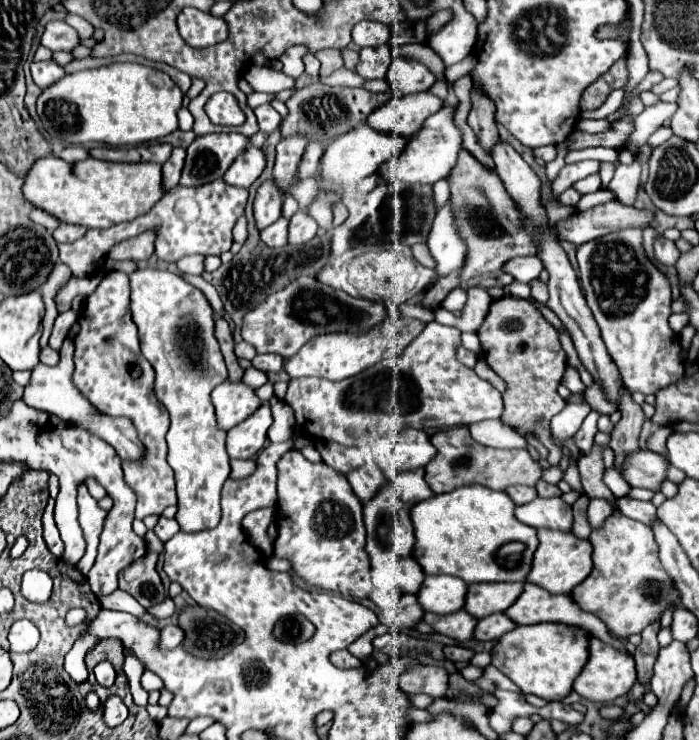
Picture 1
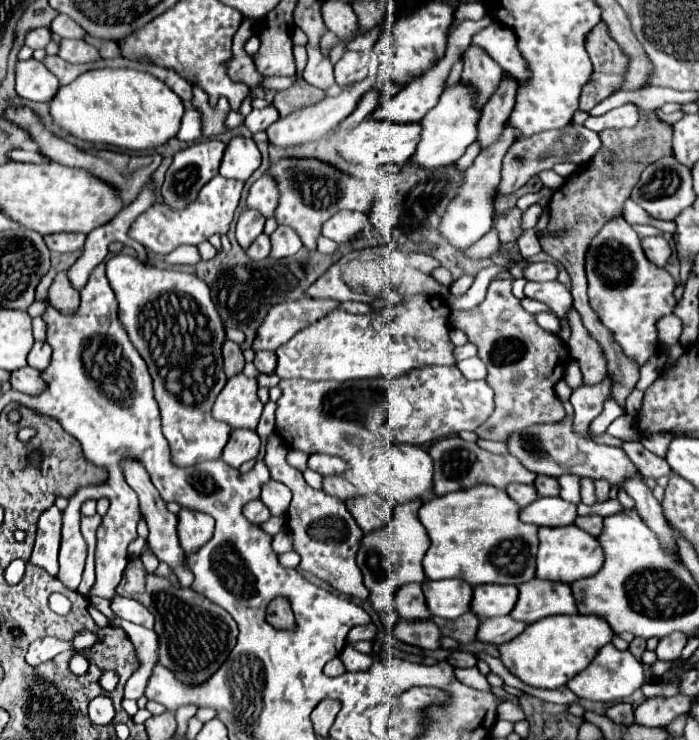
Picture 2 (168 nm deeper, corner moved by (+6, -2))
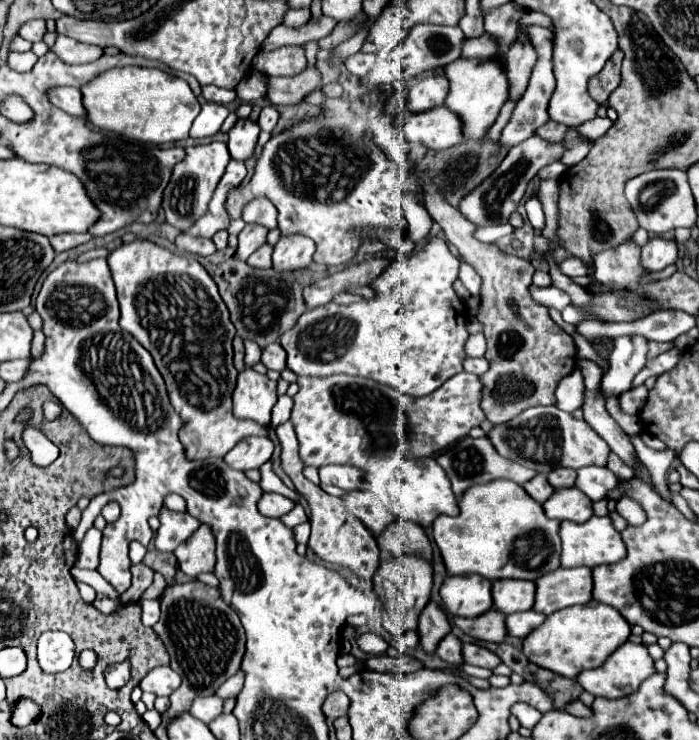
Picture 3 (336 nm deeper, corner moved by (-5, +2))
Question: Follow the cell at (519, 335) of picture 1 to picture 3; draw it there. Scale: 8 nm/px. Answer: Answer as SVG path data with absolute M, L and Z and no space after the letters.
M427 185L427 211L431 215L433 221L437 221L443 227L445 239L457 247L459 255L463 257L465 263L469 263L481 277L483 277L483 285L481 285L481 307L479 313L475 315L477 321L483 325L483 335L487 339L487 353L485 359L489 359L491 367L485 375L481 375L481 381L485 385L483 389L483 401L481 407L487 415L487 419L493 425L499 423L507 423L511 421L511 417L517 417L519 413L523 413L523 409L527 407L535 407L535 405L555 405L555 389L557 383L575 371L575 355L577 355L577 347L575 341L569 333L565 333L551 317L547 307L535 303L527 291L527 287L531 285L531 277L535 273L533 265L525 259L519 259L515 255L507 255L503 251L499 251L495 245L485 245L479 243L473 233L475 233L475 225L471 225L457 209L453 209L443 195L439 195L439 189L435 185Z

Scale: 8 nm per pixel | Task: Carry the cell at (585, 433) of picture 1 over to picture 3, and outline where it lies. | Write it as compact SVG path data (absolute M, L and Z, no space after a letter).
M639 335L617 337L615 349L609 357L609 371L603 375L599 391L605 399L619 397L631 389L635 375L647 363L647 339Z

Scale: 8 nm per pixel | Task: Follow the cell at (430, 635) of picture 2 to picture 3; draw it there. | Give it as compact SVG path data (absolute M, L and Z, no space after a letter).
M447 633L447 637L443 637L443 641L439 641L435 653L443 661L447 661L451 665L463 663L463 657L461 657L461 639L455 633Z

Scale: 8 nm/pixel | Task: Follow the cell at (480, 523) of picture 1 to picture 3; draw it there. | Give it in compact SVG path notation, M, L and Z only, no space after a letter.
M507 479L487 485L473 485L459 499L459 515L439 515L433 521L433 541L439 547L449 575L477 573L489 581L529 579L551 573L559 567L559 521L547 519L543 507L527 491Z

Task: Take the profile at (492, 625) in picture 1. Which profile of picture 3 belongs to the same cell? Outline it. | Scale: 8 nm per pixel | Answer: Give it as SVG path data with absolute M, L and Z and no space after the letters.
M523 611L523 613L507 615L507 619L505 619L507 635L511 635L511 637L527 637L543 621L545 621L545 615L535 613L535 611Z

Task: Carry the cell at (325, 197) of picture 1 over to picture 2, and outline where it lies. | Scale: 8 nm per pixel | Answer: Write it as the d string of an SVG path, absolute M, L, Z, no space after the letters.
M314 157L278 159L278 161L270 163L266 173L270 177L274 177L274 181L278 185L278 193L280 193L278 207L274 211L276 223L296 229L296 233L300 235L300 239L308 251L316 251L316 241L320 237L322 225L332 215L336 215L338 211L344 211L344 209L370 213L370 209L376 201L376 189L372 183L350 177L350 175L342 173L340 169L336 169L334 165L314 159Z

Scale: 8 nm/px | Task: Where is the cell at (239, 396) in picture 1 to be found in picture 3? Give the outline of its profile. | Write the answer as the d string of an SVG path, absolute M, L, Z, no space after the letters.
M253 369L239 373L237 387L233 391L233 415L237 419L251 419L267 427L275 401L275 381Z

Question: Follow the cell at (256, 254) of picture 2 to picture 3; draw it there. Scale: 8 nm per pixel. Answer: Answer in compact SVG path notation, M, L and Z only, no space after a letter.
M269 243L261 245L255 253L251 253L251 257L247 259L247 263L251 267L259 267L259 269L271 267L271 249L273 249L273 245L269 245Z

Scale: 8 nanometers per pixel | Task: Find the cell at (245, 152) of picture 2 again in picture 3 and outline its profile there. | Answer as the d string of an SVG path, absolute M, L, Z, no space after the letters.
M241 119L231 131L229 131L229 153L235 161L247 161L253 157L255 147L257 147L257 139L259 139L259 125L249 121L249 119Z

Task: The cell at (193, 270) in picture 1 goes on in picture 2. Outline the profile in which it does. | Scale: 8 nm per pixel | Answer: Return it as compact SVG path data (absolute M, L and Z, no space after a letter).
M180 245L166 255L168 265L194 265L200 261L200 253L192 245Z

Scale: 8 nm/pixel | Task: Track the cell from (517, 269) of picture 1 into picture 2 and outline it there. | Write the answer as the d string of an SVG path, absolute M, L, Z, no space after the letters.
M528 263L524 277L528 281L554 281L558 277L558 267L554 263Z

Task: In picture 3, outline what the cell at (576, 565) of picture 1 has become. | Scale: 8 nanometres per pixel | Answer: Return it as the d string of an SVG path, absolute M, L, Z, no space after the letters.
M593 515L585 523L571 523L571 521L561 521L559 529L561 537L561 567L595 567L595 565L607 565L607 563L617 563L625 557L625 545L621 541L621 535L613 529L609 517L597 517Z

